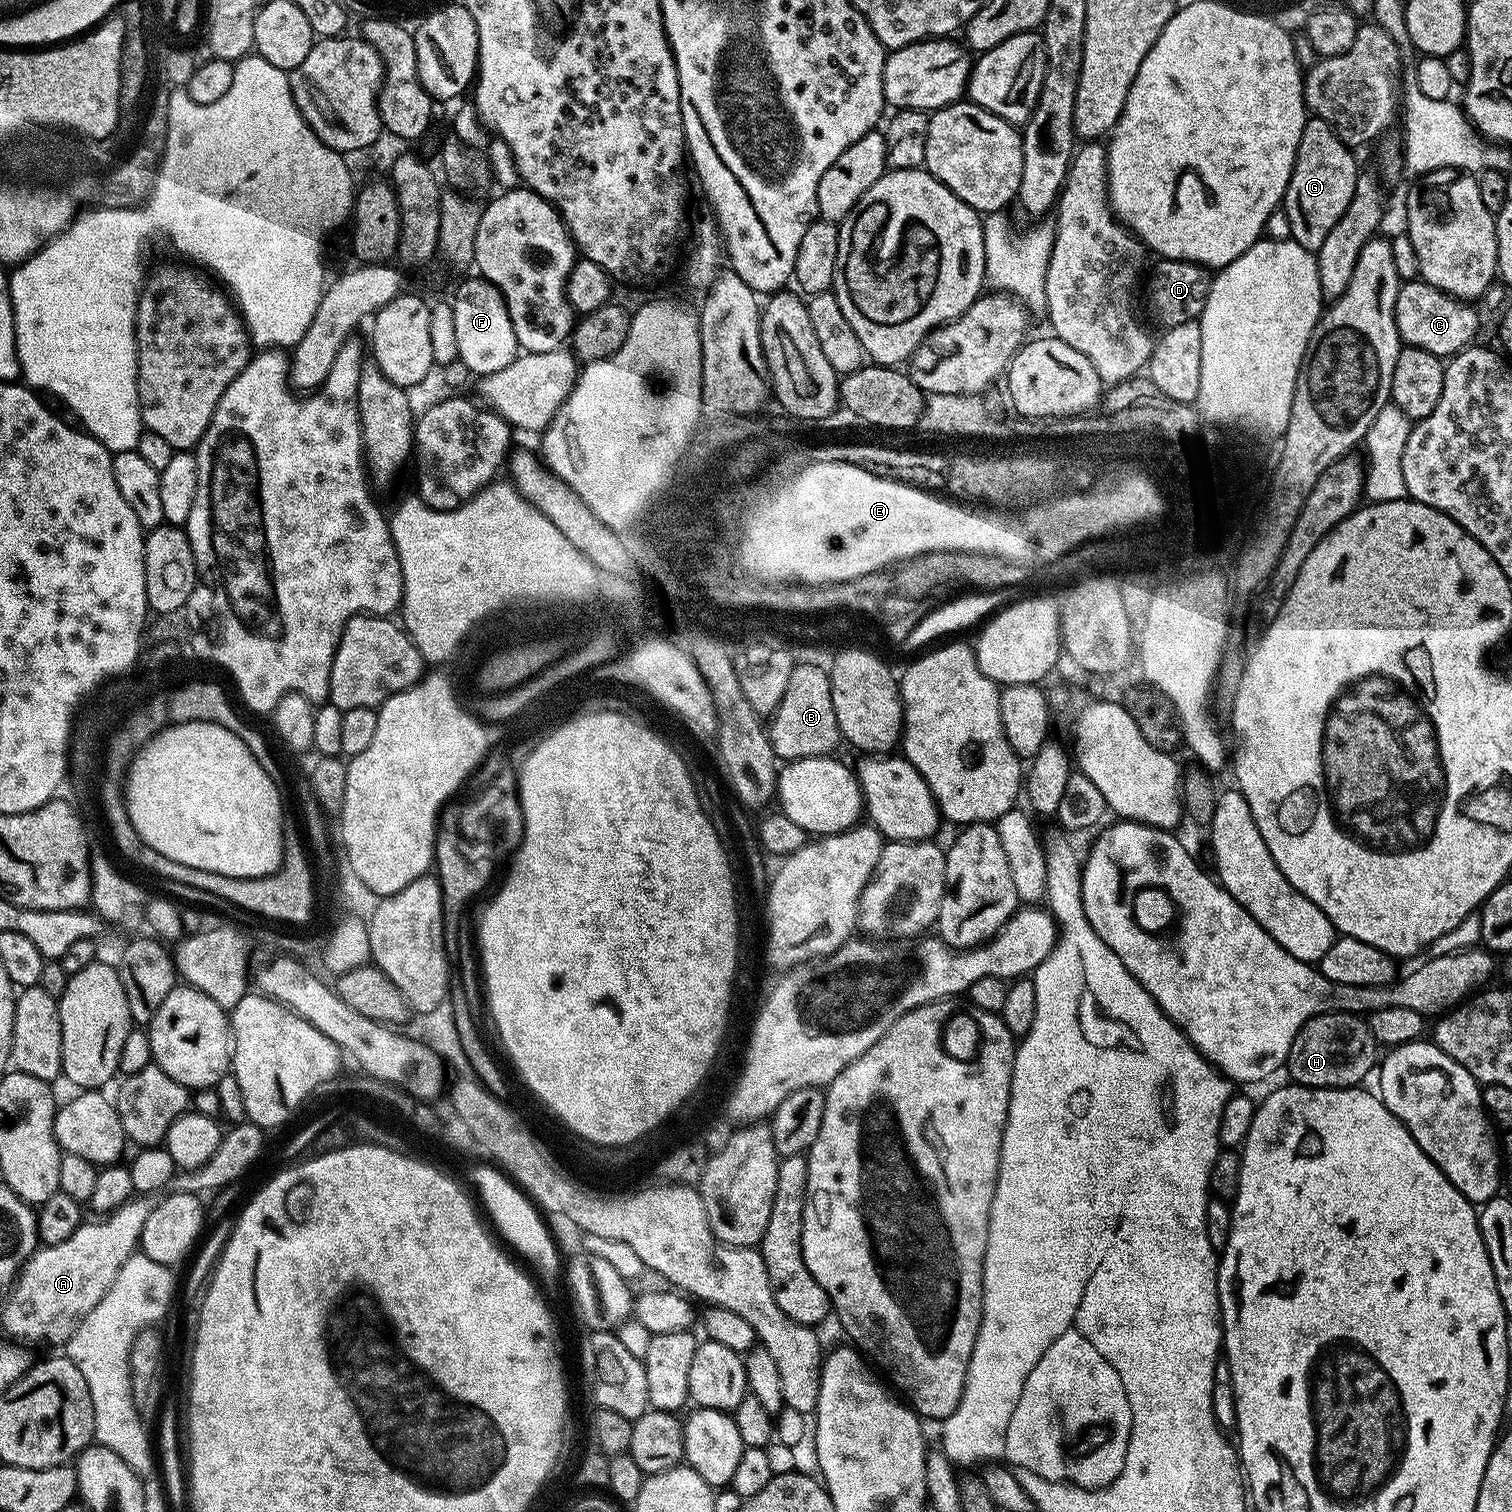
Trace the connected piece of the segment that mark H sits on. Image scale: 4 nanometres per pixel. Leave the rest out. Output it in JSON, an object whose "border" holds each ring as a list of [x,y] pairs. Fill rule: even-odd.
{"border":[[[1329,1010],[1310,1019],[1298,1030],[1290,1046],[1287,1067],[1290,1077],[1303,1088],[1354,1088],[1363,1085],[1378,1045],[1367,1023],[1359,1015]]]}

